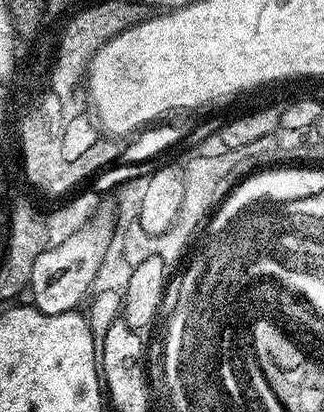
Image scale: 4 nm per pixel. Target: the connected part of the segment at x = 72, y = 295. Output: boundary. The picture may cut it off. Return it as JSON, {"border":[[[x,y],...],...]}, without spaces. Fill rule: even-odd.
{"border":[[[100,210],[87,225],[38,254],[32,269],[28,294],[31,294],[31,303],[40,312],[45,315],[60,315],[77,307],[76,304],[93,284],[110,248],[115,222],[112,216],[111,218],[105,210]]]}

